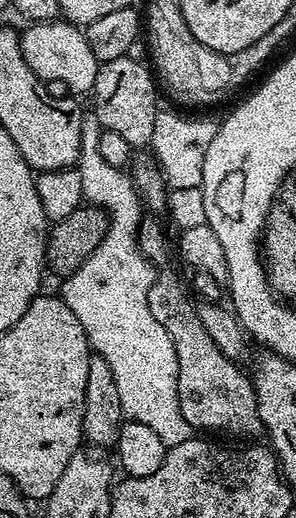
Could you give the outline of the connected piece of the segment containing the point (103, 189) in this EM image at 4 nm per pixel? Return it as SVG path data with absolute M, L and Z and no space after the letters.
M94 114L85 115L82 122L82 142L78 167L82 174L82 194L89 205L99 206L108 214L108 229L98 242L94 254L74 270L74 274L63 281L62 298L70 310L74 310L74 318L82 322L82 330L88 336L88 347L95 355L106 358L110 362L110 371L114 374L114 383L118 386L118 399L122 401L122 410L128 420L142 422L142 426L150 426L158 438L162 438L165 449L178 446L182 442L193 439L194 429L182 416L178 400L178 356L170 334L150 314L147 301L147 288L156 280L157 269L139 248L139 224L142 217L142 197L133 177L123 167L117 167L111 159L104 157L100 149L102 129Z

